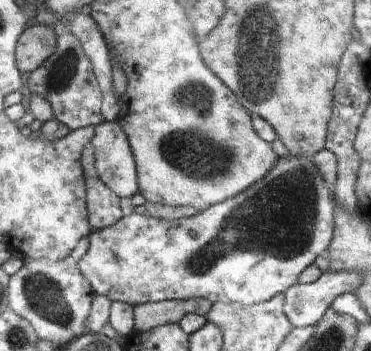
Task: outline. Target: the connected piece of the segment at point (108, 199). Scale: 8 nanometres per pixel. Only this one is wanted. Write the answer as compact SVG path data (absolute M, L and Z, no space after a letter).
M92 142L84 148L83 171L86 177L88 224L92 230L111 227L123 218L120 210L120 197L116 196L104 182L100 180L95 165L95 149Z

